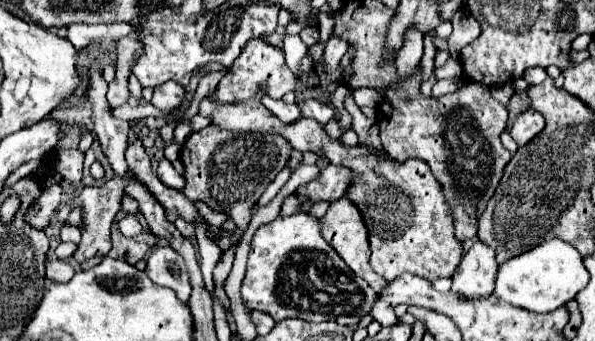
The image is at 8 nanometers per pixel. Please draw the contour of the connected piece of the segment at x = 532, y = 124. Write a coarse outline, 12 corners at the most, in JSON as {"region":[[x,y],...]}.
{"region":[[533,108],[523,110],[511,126],[511,138],[525,146],[545,128]]}

